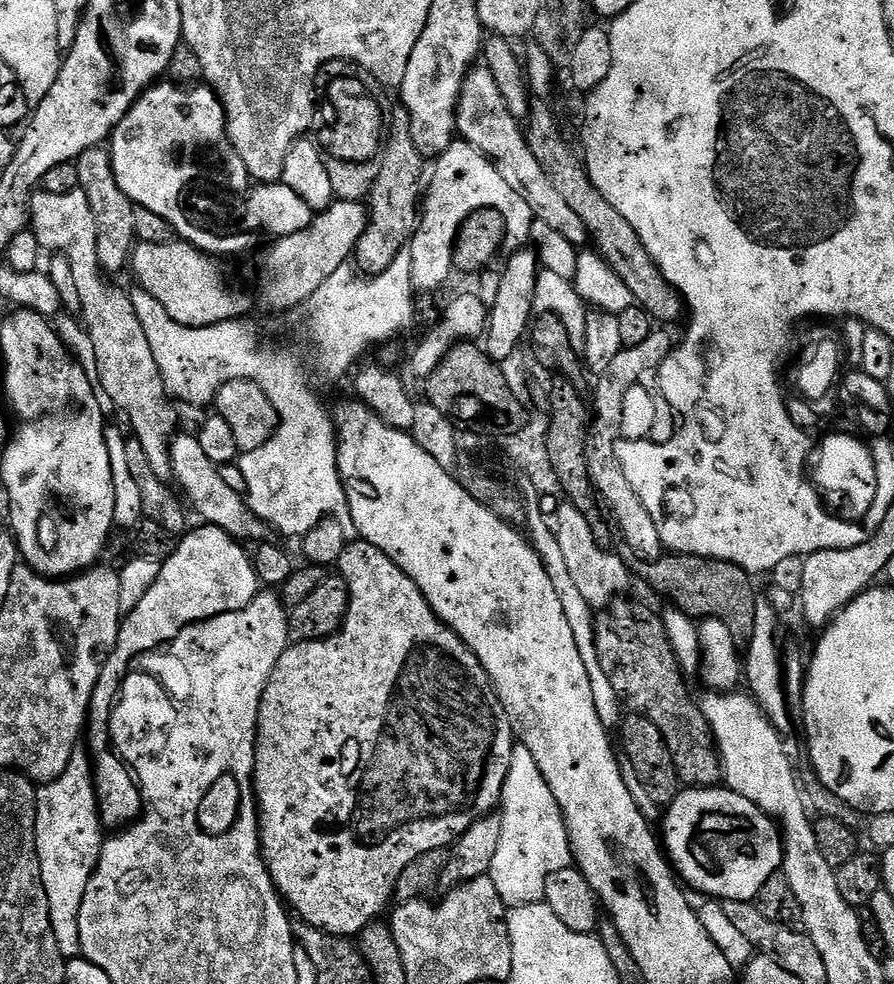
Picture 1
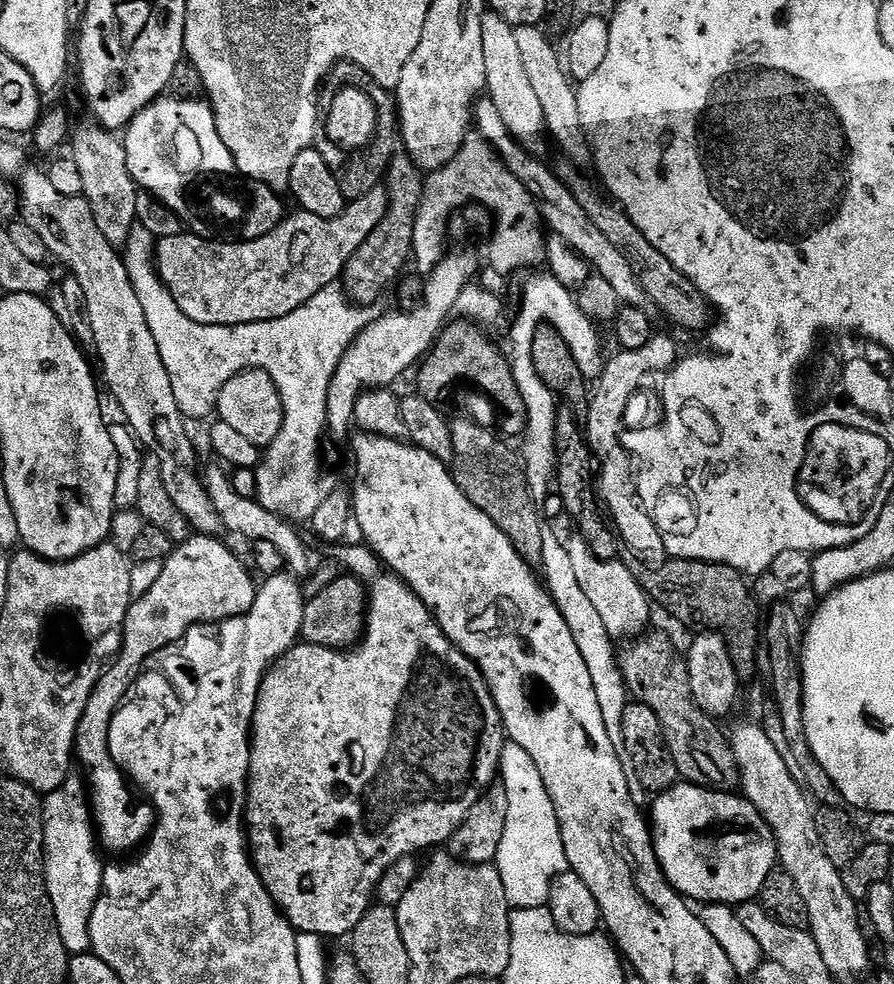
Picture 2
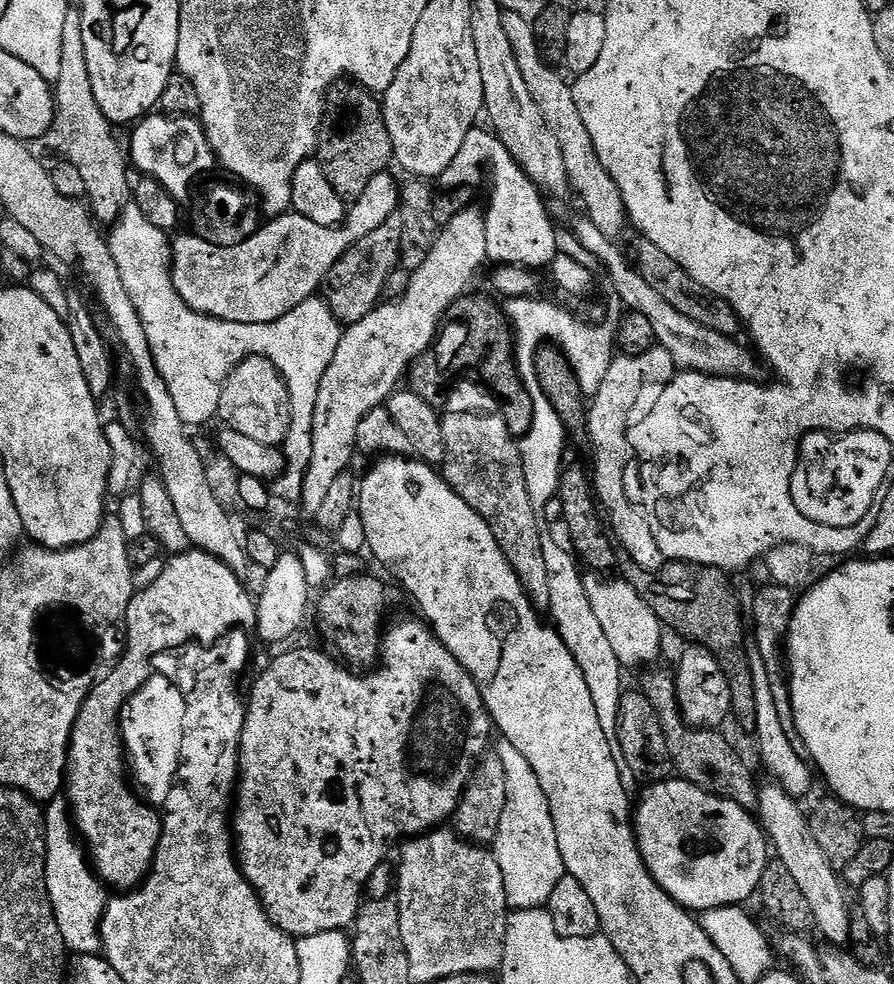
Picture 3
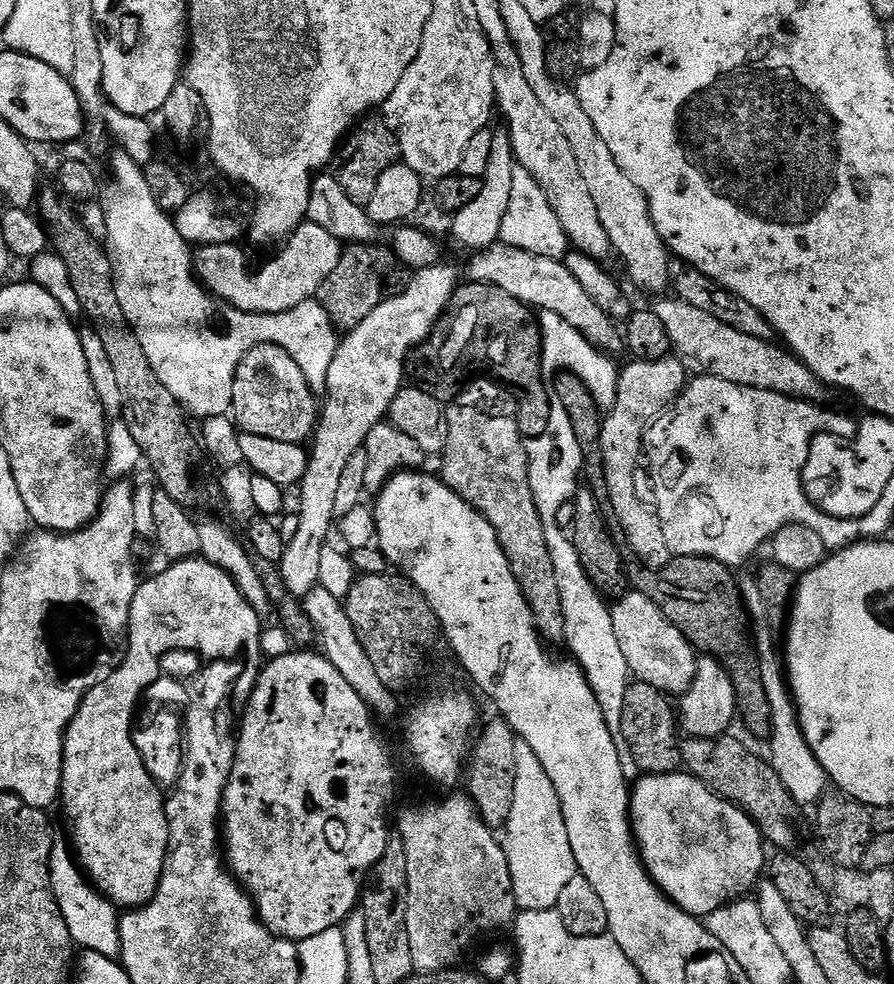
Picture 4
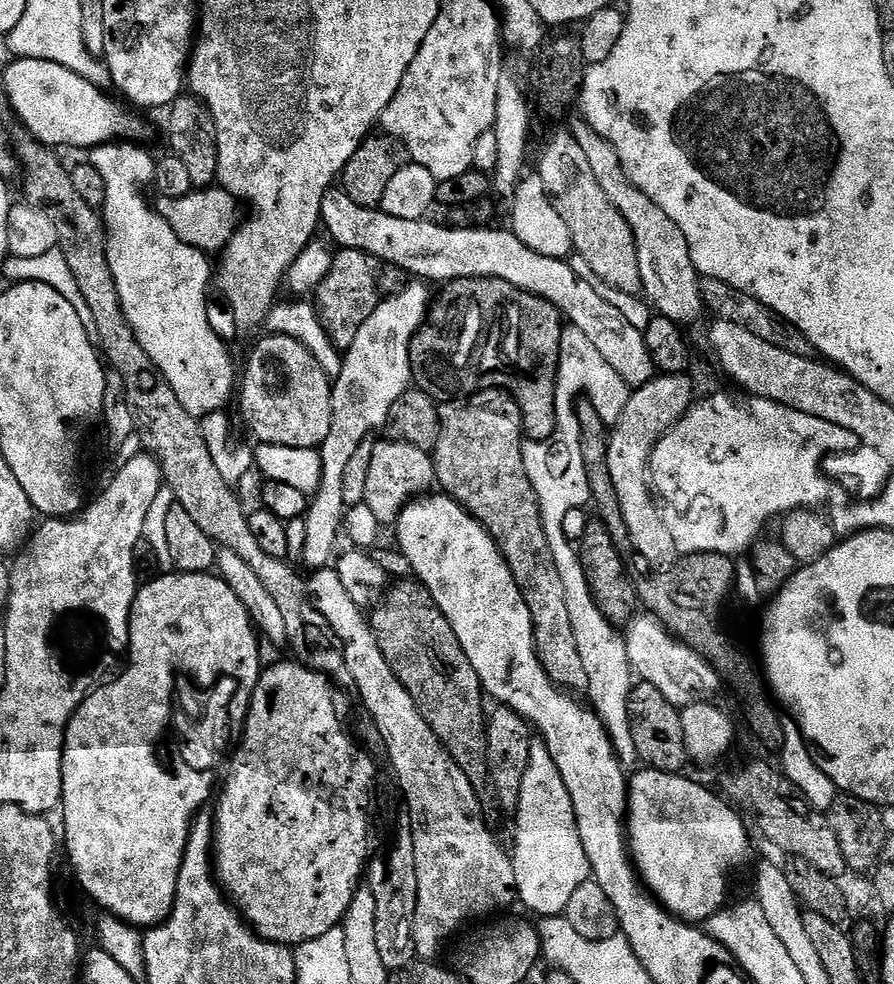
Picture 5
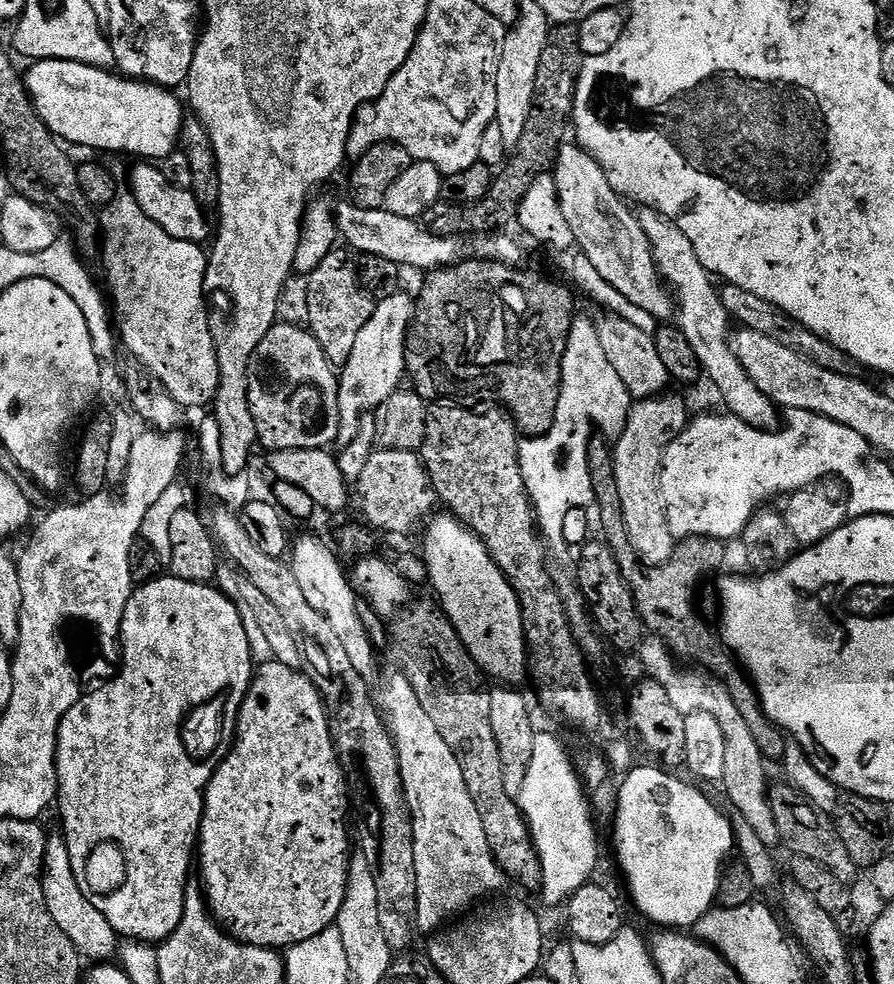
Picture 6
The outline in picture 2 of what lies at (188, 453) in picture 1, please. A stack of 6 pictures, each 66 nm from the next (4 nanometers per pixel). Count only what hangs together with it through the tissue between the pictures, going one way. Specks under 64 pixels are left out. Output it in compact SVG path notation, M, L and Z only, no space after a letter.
M221 465L218 466L210 466L205 472L203 469L202 479L225 529L229 533L232 531L250 539L250 542L266 541L275 544L282 553L287 569L297 577L305 578L304 576L314 573L318 568L318 560L294 530L295 525L264 508L257 499L237 493L227 471Z

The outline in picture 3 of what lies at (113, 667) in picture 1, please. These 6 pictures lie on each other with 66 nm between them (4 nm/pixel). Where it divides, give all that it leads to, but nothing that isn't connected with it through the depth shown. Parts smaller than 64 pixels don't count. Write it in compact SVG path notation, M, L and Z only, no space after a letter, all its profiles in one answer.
M189 550L173 555L167 561L162 576L150 587L140 588L133 595L132 605L128 607L126 617L128 636L126 632L124 657L107 678L92 687L92 691L84 700L84 705L72 731L70 763L66 773L66 794L70 799L71 811L74 813L81 835L86 839L91 861L105 885L112 887L113 884L116 890L132 890L143 884L148 873L152 871L156 852L160 849L162 835L161 813L151 803L141 799L137 789L130 783L130 776L126 771L126 751L122 743L121 731L124 703L152 675L154 654L160 652L160 648L167 650L168 644L179 646L180 640L188 640L188 636L196 636L212 642L216 638L232 632L232 624L240 624L240 620L252 620L252 615L255 613L256 600L253 593L244 587L243 581L236 576L234 569L203 550Z

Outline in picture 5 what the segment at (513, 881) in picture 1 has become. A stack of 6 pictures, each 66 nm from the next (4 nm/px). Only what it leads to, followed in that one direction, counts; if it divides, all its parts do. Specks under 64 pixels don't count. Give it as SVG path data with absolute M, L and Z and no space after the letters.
M539 738L533 739L529 748L529 764L522 778L520 804L514 818L516 845L511 845L510 855L519 903L537 912L540 918L564 916L570 897L591 877L592 867L578 834L566 782L562 782L554 758L550 758L548 747Z

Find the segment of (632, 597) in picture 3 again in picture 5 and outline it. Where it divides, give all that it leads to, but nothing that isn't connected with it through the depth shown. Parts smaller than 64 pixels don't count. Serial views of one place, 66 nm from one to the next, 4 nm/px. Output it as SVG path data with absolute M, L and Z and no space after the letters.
M651 614L637 615L626 629L626 650L633 673L643 683L654 686L666 702L681 710L693 702L712 702L717 699L722 681L720 676L690 646L676 639L660 624L660 619Z

